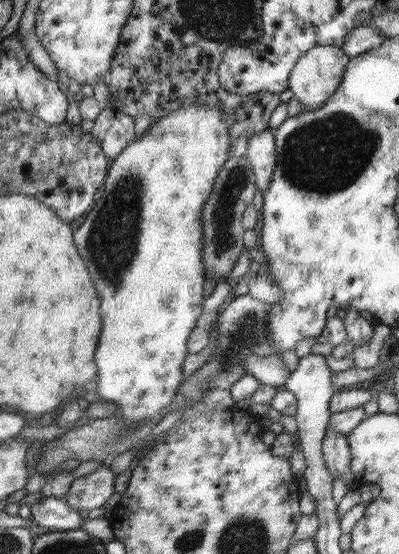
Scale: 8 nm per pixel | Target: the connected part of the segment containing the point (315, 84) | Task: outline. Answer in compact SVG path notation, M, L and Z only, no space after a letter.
M313 46L313 49L301 56L291 75L292 98L303 104L306 112L320 109L340 88L350 57L345 55L341 46Z

